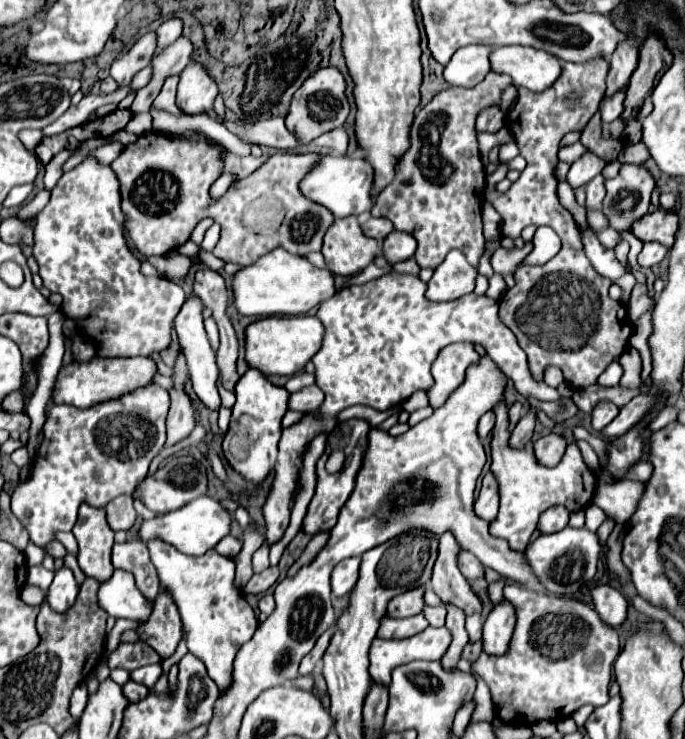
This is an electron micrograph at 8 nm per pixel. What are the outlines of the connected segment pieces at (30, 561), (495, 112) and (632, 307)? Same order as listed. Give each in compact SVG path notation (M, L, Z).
M32 541L29 542L27 548L24 551L27 566L40 565L45 552L42 548L37 547Z
M491 108L491 110L483 110L483 114L479 114L477 118L477 130L479 132L497 132L505 122L505 114L501 112L501 108Z
M635 284L633 288L633 294L631 294L631 302L627 304L627 316L629 320L637 320L641 314L645 314L651 306L651 300L647 296L647 286L639 286Z

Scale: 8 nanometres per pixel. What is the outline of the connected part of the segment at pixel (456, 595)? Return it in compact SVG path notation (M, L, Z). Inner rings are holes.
M443 534L439 540L439 552L437 552L437 562L433 566L433 578L431 578L431 588L437 592L443 604L455 602L465 614L481 614L483 606L477 594L471 590L467 578L459 572L457 566L457 554L459 554L459 544L451 534Z

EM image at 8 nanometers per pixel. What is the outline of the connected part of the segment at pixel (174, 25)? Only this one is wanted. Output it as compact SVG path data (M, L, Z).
M169 18L165 20L159 28L157 28L157 52L167 46L167 42L175 42L175 38L179 38L183 30L183 20L181 18Z

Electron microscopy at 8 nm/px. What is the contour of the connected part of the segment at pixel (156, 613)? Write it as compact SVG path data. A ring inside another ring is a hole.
M159 594L155 600L155 610L151 612L151 618L145 624L137 626L135 632L143 642L155 648L161 660L173 656L183 638L183 626L181 626L179 610L175 610L175 604L171 604L171 598L167 598L165 594Z

